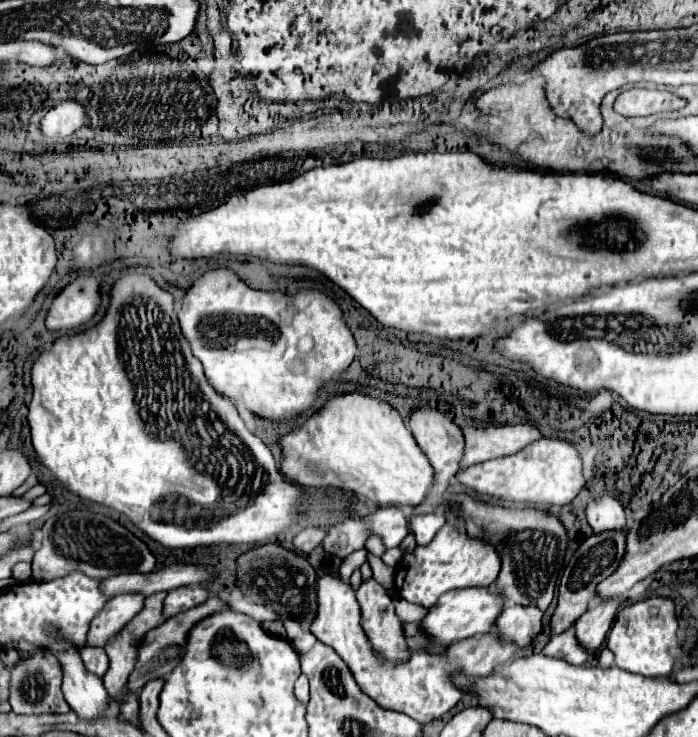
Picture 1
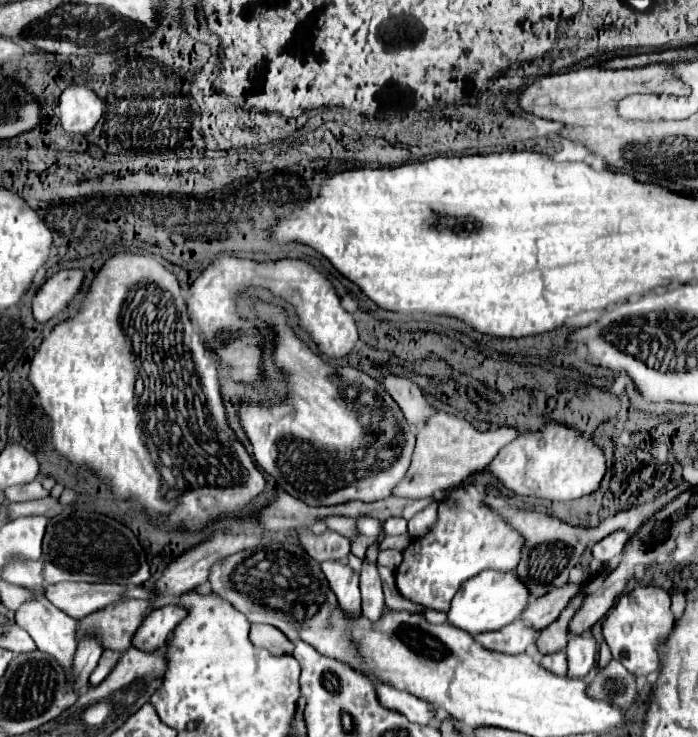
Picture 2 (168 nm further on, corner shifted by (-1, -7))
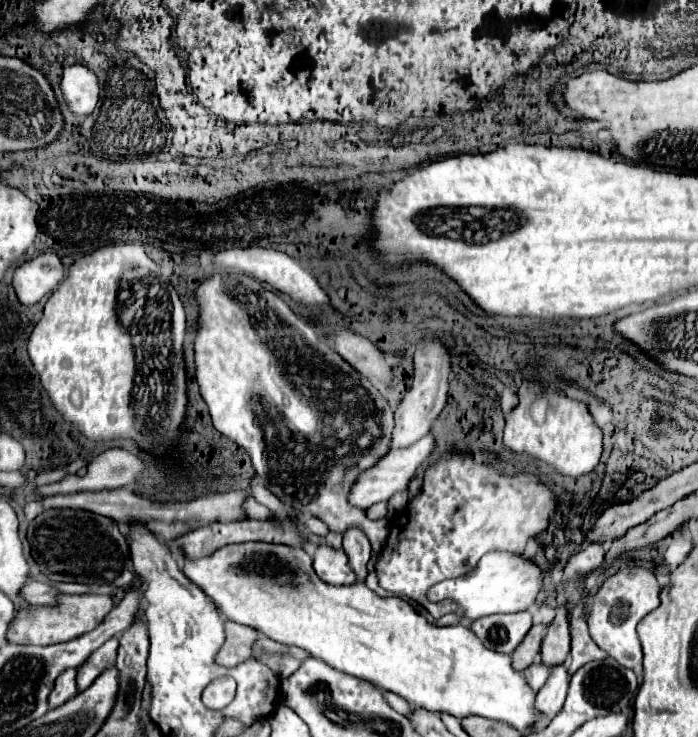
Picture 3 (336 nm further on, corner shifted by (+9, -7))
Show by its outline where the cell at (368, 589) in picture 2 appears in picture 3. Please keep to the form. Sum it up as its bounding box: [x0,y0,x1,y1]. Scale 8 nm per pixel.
[344,526,370,580]

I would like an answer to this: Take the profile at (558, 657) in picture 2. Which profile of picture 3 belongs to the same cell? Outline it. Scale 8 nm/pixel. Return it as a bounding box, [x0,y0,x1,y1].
[524,664,550,690]

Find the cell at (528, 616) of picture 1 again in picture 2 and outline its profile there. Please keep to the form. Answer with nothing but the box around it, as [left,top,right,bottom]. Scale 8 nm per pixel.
[520,584,580,626]

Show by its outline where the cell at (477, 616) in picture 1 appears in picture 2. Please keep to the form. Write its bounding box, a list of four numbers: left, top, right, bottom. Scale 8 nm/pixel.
[448,572,528,634]

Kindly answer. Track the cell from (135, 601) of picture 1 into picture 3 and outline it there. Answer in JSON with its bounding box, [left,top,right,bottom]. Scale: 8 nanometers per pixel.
[48,670,76,708]

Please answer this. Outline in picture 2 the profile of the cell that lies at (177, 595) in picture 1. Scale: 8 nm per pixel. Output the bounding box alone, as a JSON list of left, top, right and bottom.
[132,604,188,652]

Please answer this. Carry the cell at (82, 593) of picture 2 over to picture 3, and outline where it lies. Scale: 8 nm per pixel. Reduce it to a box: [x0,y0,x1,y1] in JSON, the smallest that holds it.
[20,582,60,606]

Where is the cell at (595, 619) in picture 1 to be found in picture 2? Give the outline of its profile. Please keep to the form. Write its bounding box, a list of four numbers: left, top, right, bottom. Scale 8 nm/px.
[566,632,598,678]

